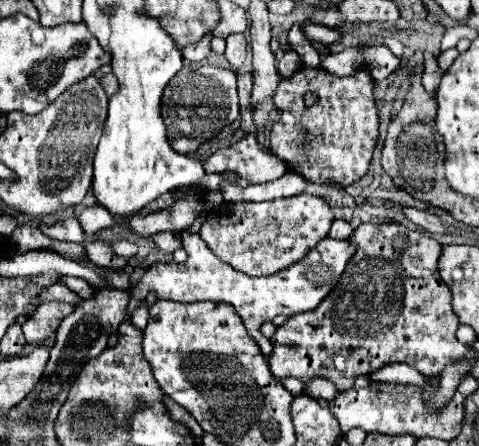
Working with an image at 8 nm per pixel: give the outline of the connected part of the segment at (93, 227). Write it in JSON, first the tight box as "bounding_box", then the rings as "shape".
{"bounding_box":[80,205,118,233],"shape":[[[94,205],[90,209],[84,209],[80,215],[80,225],[86,233],[96,233],[98,229],[106,229],[106,227],[112,227],[112,223],[118,223],[118,219],[114,215],[110,215],[108,211],[104,211],[104,207],[100,205]]]}

